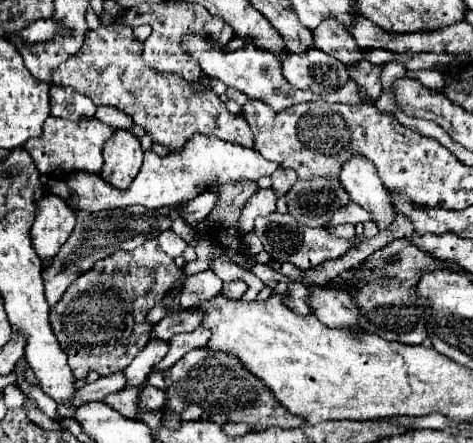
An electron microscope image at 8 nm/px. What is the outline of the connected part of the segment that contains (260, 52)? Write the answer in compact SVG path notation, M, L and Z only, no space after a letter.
M186 34L182 38L182 50L198 62L198 66L202 68L202 72L208 78L218 78L226 86L244 92L248 98L264 100L276 112L284 110L284 108L290 108L294 104L312 100L310 92L296 90L296 88L292 88L292 84L288 84L288 80L282 74L282 62L272 52L268 52L264 48L258 48L252 43L245 43L244 46L240 46L236 50L228 50L228 46L222 46L214 40L206 40L202 36Z

